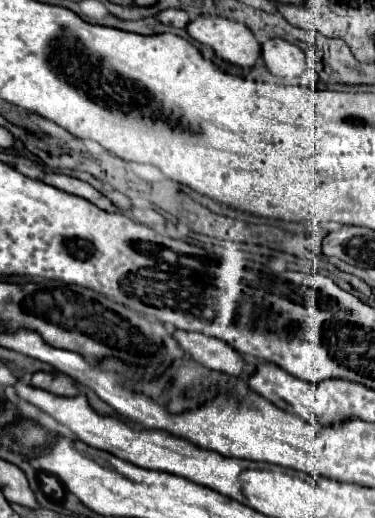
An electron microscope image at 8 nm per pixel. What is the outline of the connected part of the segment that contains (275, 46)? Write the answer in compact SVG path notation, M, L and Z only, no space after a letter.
M280 38L262 44L262 58L266 68L278 78L298 78L308 68L306 54L298 46Z

